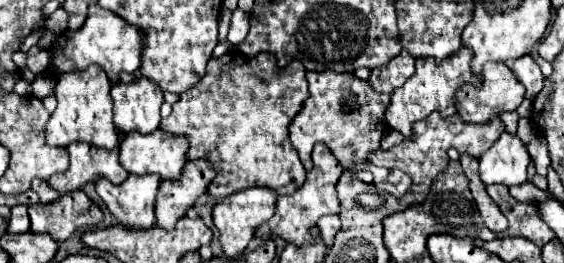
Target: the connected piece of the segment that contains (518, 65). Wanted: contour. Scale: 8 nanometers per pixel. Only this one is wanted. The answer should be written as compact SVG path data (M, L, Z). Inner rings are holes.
M522 56L510 62L512 72L518 76L518 80L526 86L526 98L534 100L536 94L542 90L544 86L544 76L540 72L538 64L532 60L532 56Z

